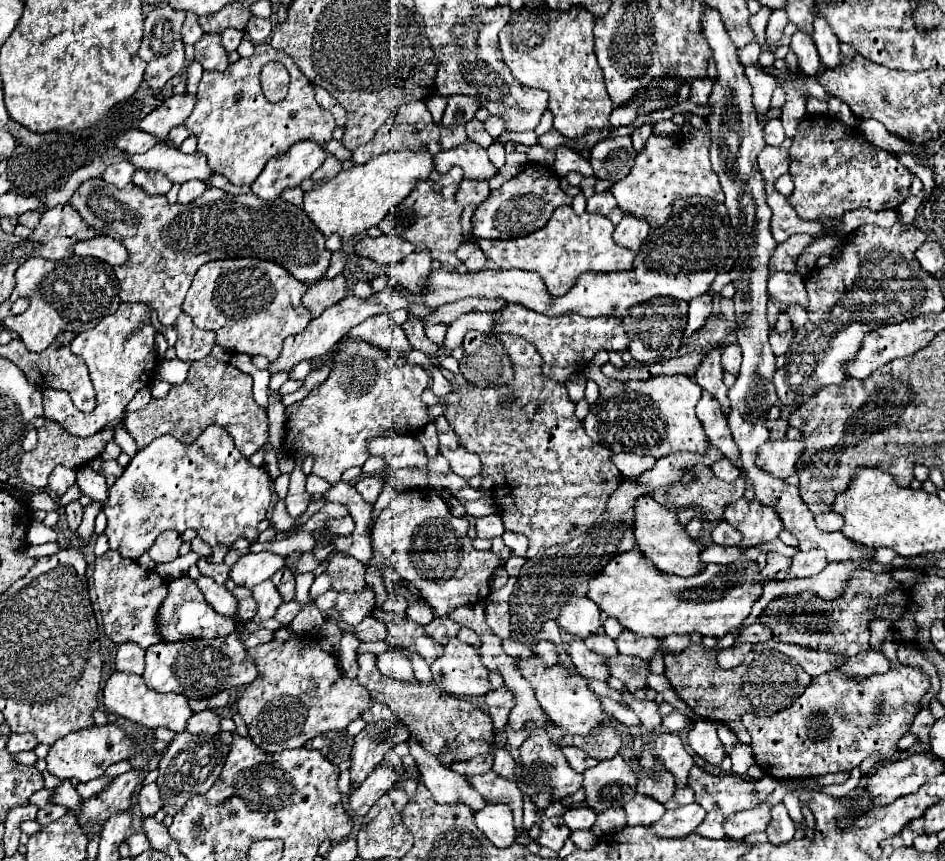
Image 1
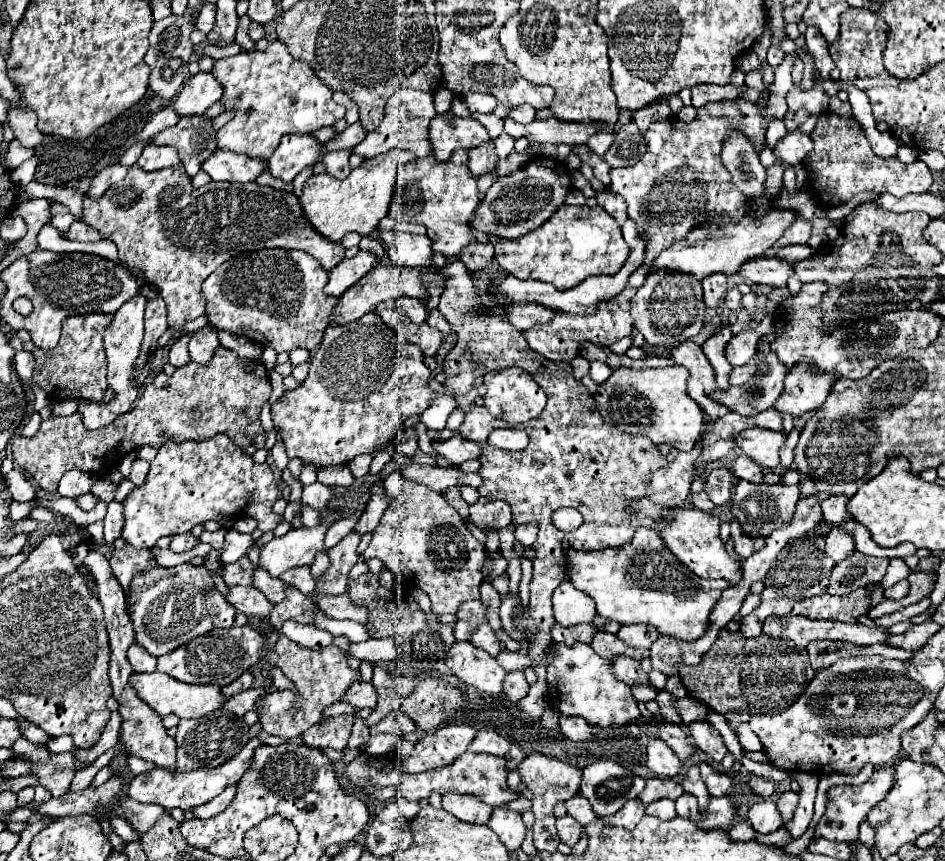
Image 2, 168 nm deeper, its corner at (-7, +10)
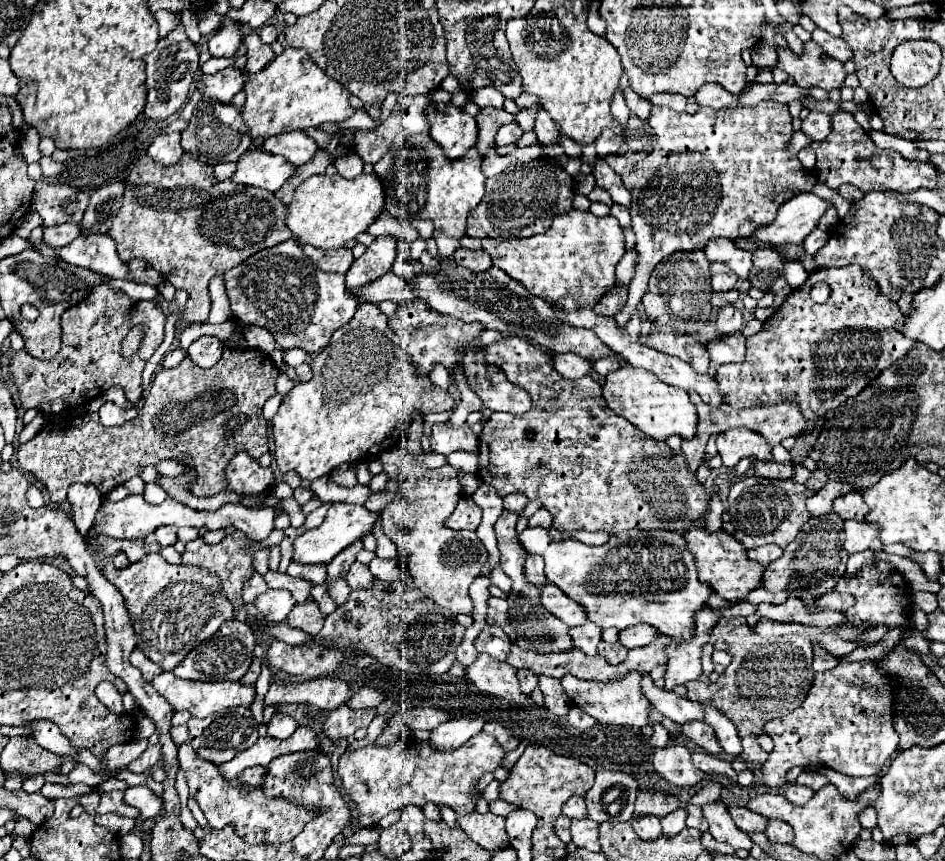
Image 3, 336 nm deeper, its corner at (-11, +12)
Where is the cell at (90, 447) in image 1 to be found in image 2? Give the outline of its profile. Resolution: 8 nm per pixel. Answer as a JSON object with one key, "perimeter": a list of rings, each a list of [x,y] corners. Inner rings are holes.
{"perimeter":[[[217,347],[207,365],[189,361],[187,365],[175,369],[173,375],[165,375],[163,371],[157,373],[151,383],[143,387],[143,393],[135,401],[133,409],[117,417],[111,425],[89,431],[85,429],[79,413],[71,417],[55,415],[41,423],[35,437],[15,437],[11,453],[15,463],[25,469],[45,491],[55,491],[59,479],[71,469],[105,475],[121,463],[123,455],[139,449],[141,445],[159,449],[167,439],[207,441],[217,433],[225,433],[247,455],[253,455],[265,445],[265,431],[259,423],[259,411],[265,401],[269,401],[269,395],[271,383],[261,361],[241,359],[235,351]]]}

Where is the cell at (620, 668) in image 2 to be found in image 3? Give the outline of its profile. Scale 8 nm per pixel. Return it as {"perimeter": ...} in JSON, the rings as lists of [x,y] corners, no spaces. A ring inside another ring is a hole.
{"perimeter":[[[649,673],[641,675],[641,687],[643,687],[643,695],[657,707],[657,711],[669,717],[671,721],[683,725],[695,719],[703,719],[703,711],[699,703],[689,701],[687,697],[679,697],[677,693],[667,691],[663,687],[657,687]]]}

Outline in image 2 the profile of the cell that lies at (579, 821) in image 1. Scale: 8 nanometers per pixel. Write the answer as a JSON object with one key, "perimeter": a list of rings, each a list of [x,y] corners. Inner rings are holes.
{"perimeter":[[[575,795],[573,799],[565,801],[565,807],[567,807],[567,815],[575,817],[583,827],[589,825],[595,819],[595,813],[591,811],[591,805],[581,795]]]}

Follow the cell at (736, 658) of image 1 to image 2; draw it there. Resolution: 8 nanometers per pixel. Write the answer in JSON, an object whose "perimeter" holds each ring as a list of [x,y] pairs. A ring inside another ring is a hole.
{"perimeter":[[[811,529],[807,535],[801,535],[791,547],[783,547],[783,551],[777,555],[775,563],[771,563],[771,571],[767,571],[765,589],[761,591],[761,603],[747,617],[741,619],[741,633],[743,635],[747,635],[747,637],[759,635],[761,623],[765,617],[789,615],[793,605],[799,599],[809,599],[809,597],[827,593],[829,575],[837,563],[827,555],[827,551],[823,551],[825,535],[827,535],[825,529]]]}

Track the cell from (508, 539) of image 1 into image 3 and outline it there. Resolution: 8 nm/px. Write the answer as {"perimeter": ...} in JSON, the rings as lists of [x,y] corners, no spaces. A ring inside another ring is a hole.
{"perimeter":[[[539,509],[533,517],[529,517],[527,521],[529,527],[543,527],[543,529],[549,529],[551,527],[551,515],[547,509]]]}

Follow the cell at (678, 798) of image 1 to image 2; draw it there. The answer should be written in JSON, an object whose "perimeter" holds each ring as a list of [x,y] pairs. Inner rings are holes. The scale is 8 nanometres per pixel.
{"perimeter":[[[683,793],[683,797],[677,803],[677,815],[679,817],[685,817],[685,819],[691,819],[695,825],[699,825],[699,809],[697,809],[697,799],[691,797],[689,793]]]}

